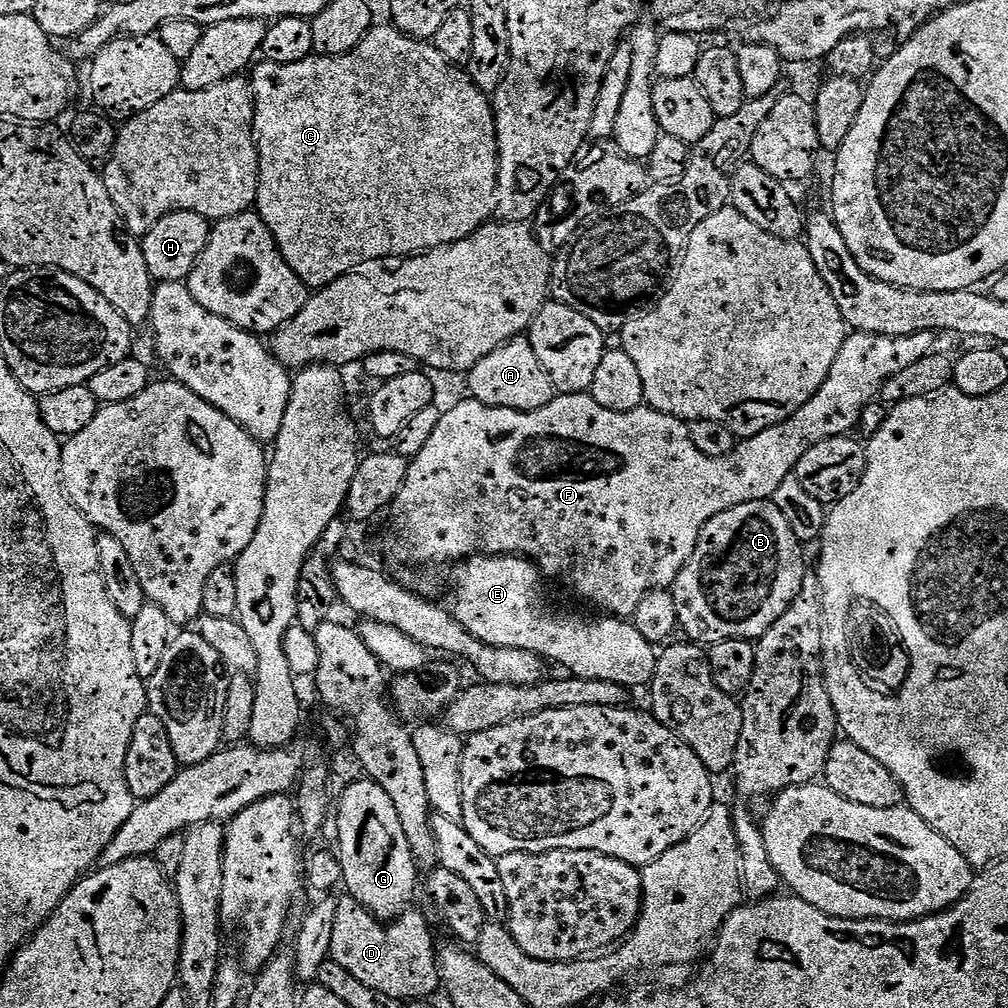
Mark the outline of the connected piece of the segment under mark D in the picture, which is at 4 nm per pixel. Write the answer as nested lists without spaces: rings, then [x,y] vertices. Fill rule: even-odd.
[[[344,894],[337,899],[337,914],[334,919],[334,932],[331,959],[342,970],[350,970],[358,982],[362,982],[381,997],[392,1000],[424,1000],[441,987],[440,965],[438,963],[438,944],[432,941],[432,928],[420,912],[409,910],[396,917],[385,926],[371,912],[358,903],[355,898]]]

